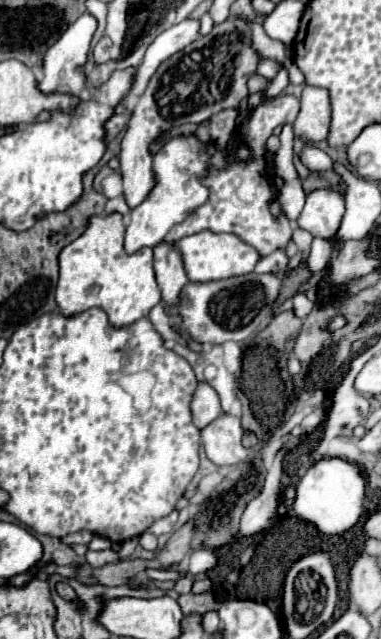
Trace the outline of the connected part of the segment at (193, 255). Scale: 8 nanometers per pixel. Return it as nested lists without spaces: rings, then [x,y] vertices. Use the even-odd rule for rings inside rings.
[[[205,230],[193,236],[181,238],[173,246],[175,250],[181,252],[185,272],[191,282],[211,282],[211,280],[225,280],[225,278],[249,274],[259,262],[259,254],[255,254],[255,250],[251,250],[251,246],[247,246],[245,242],[239,242],[235,234],[211,234],[209,230]]]

